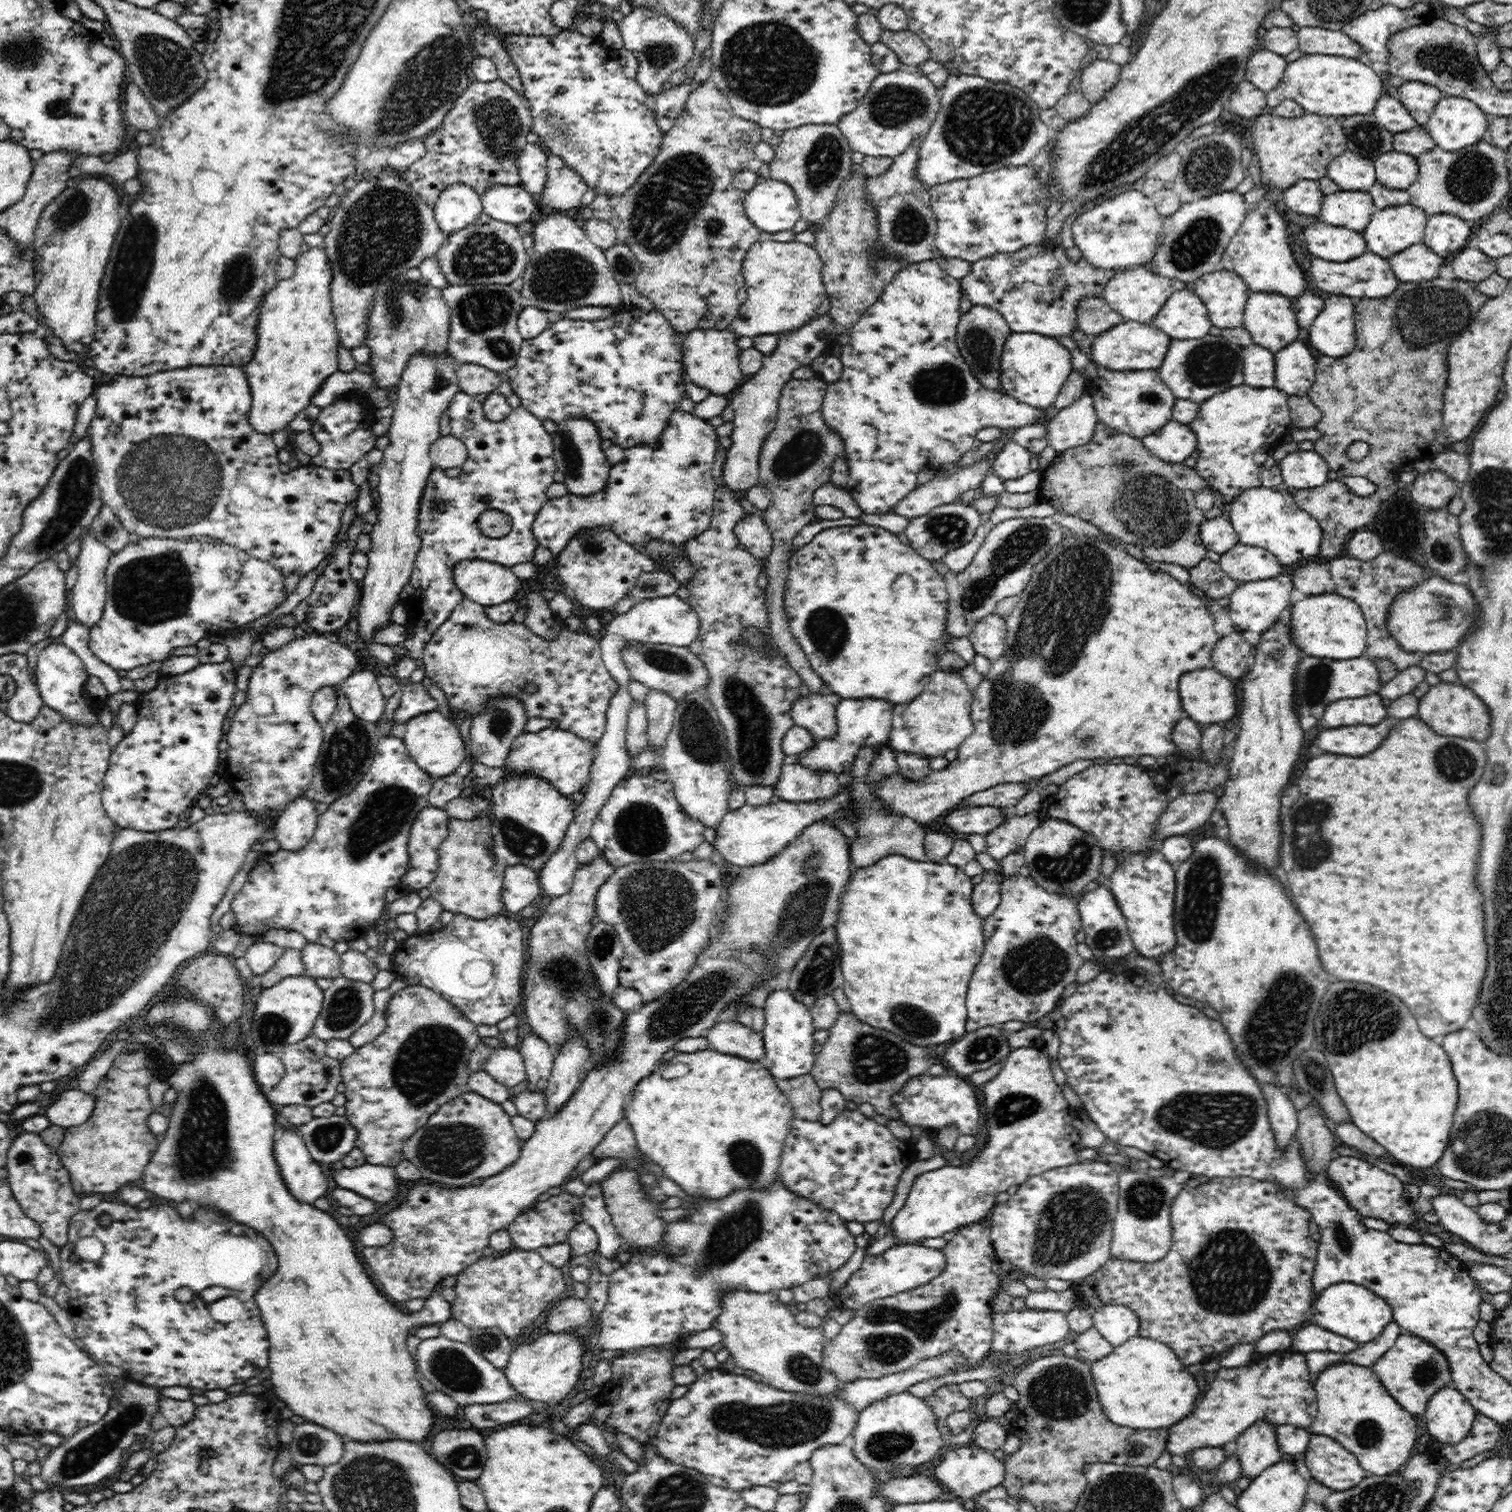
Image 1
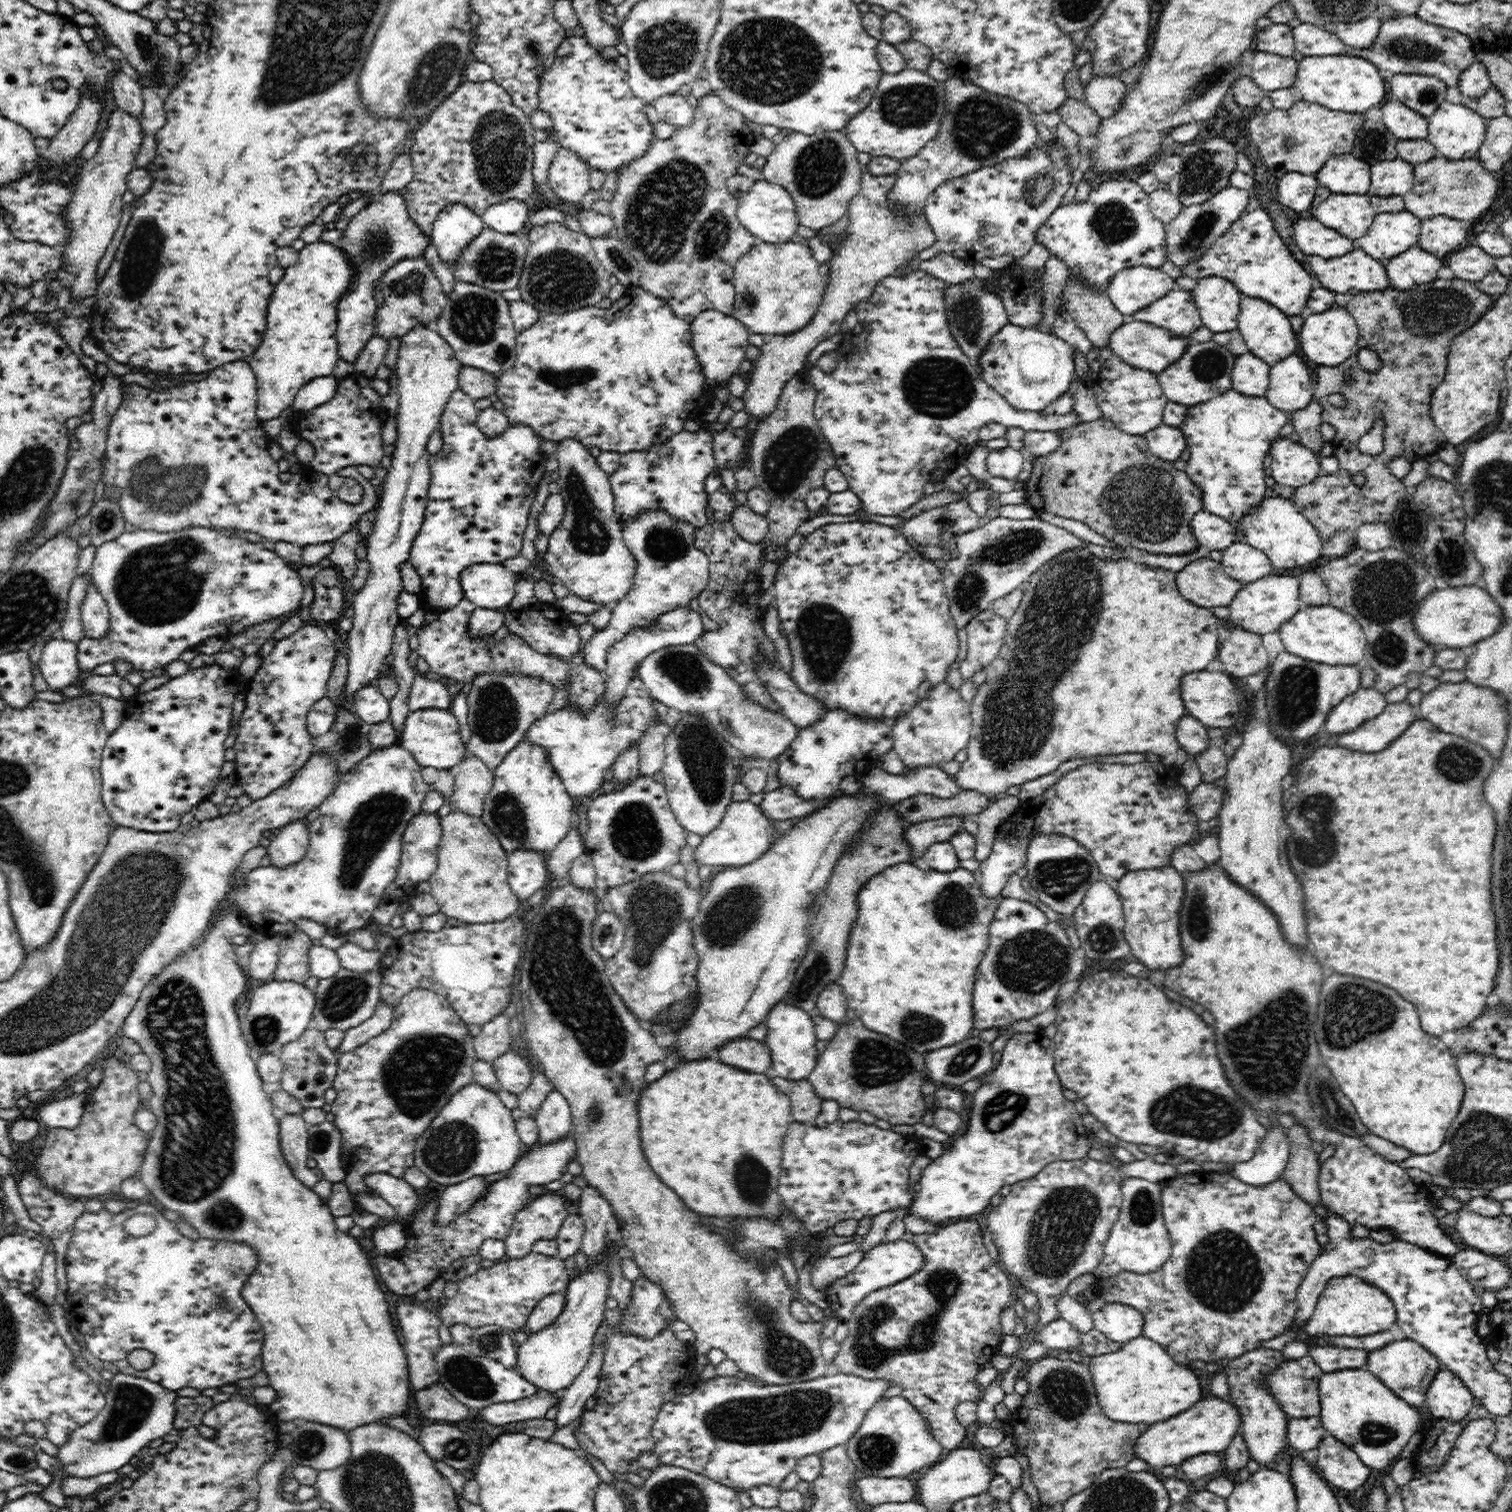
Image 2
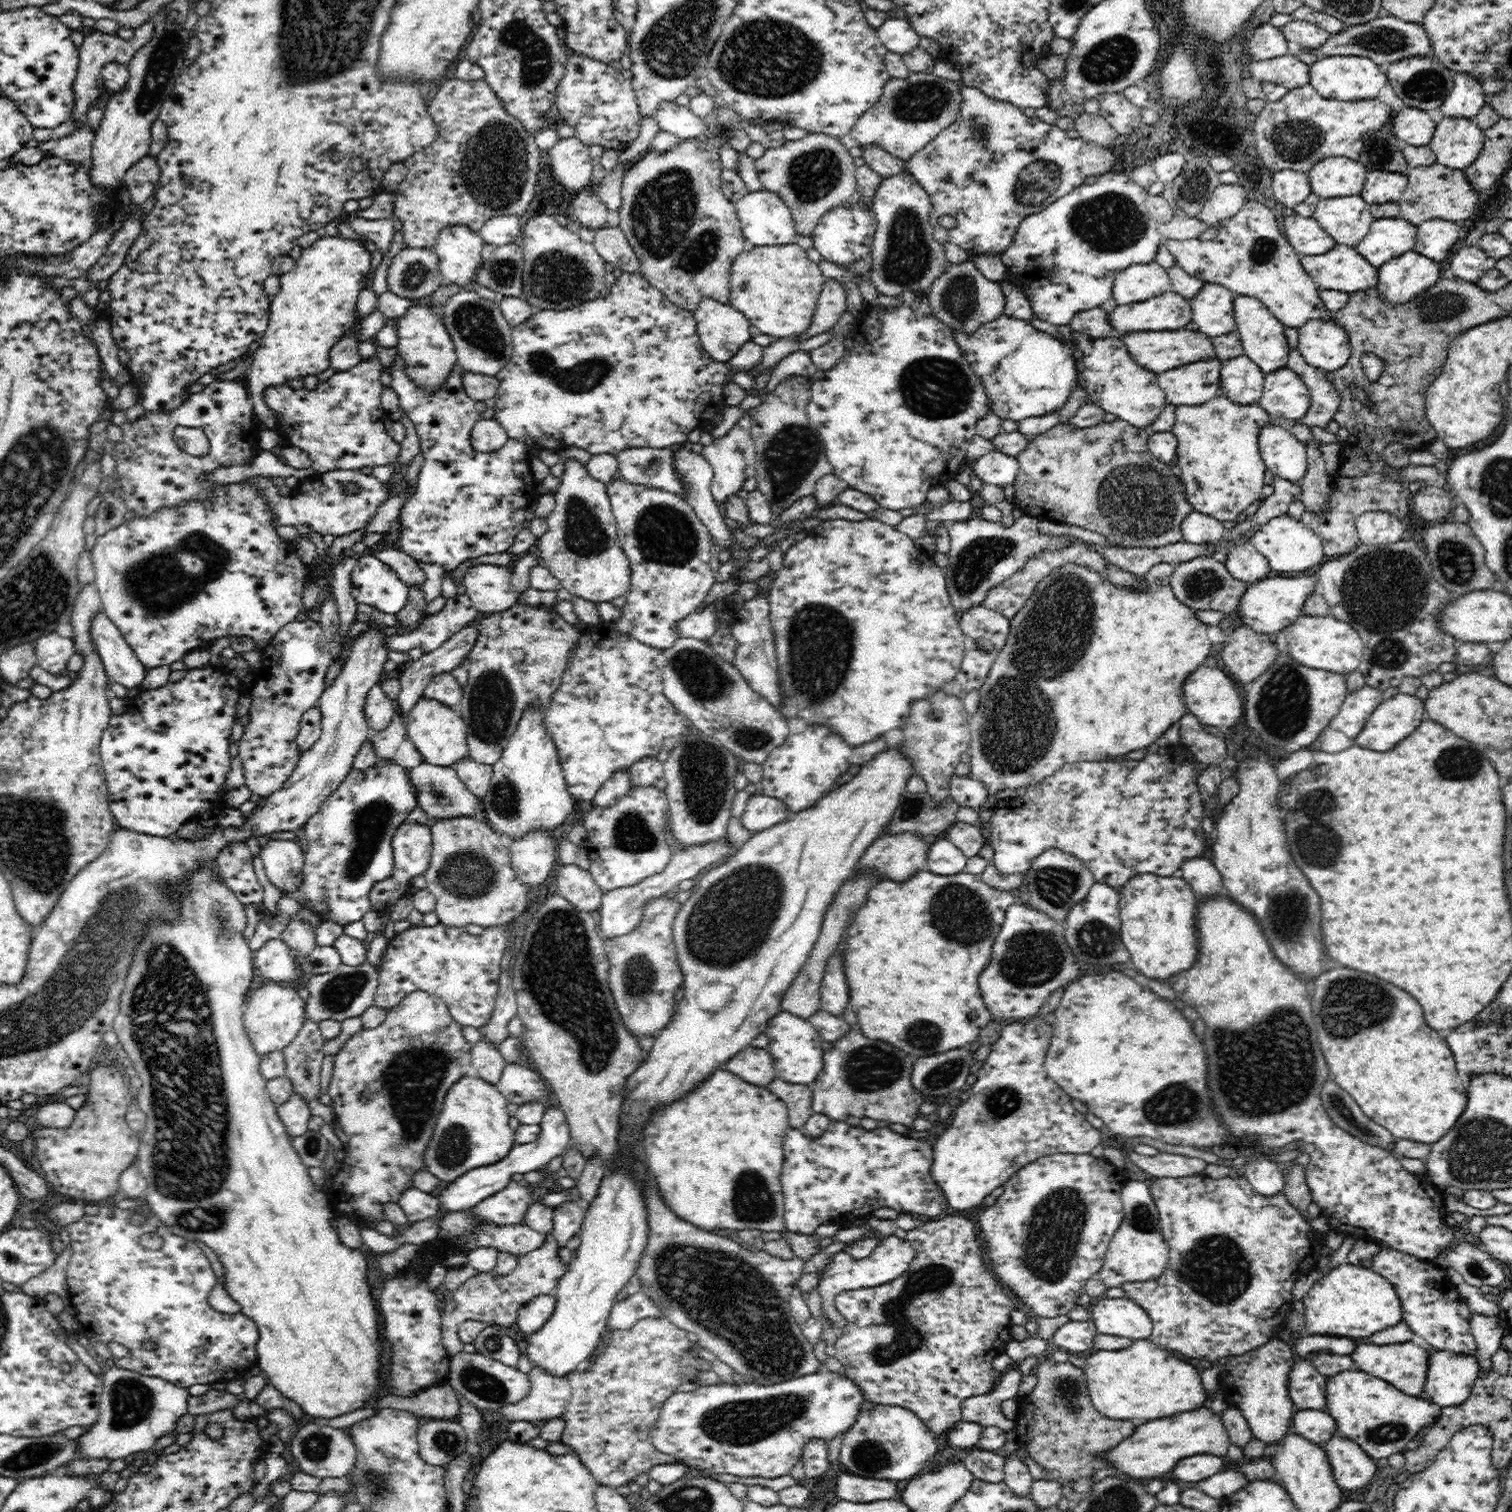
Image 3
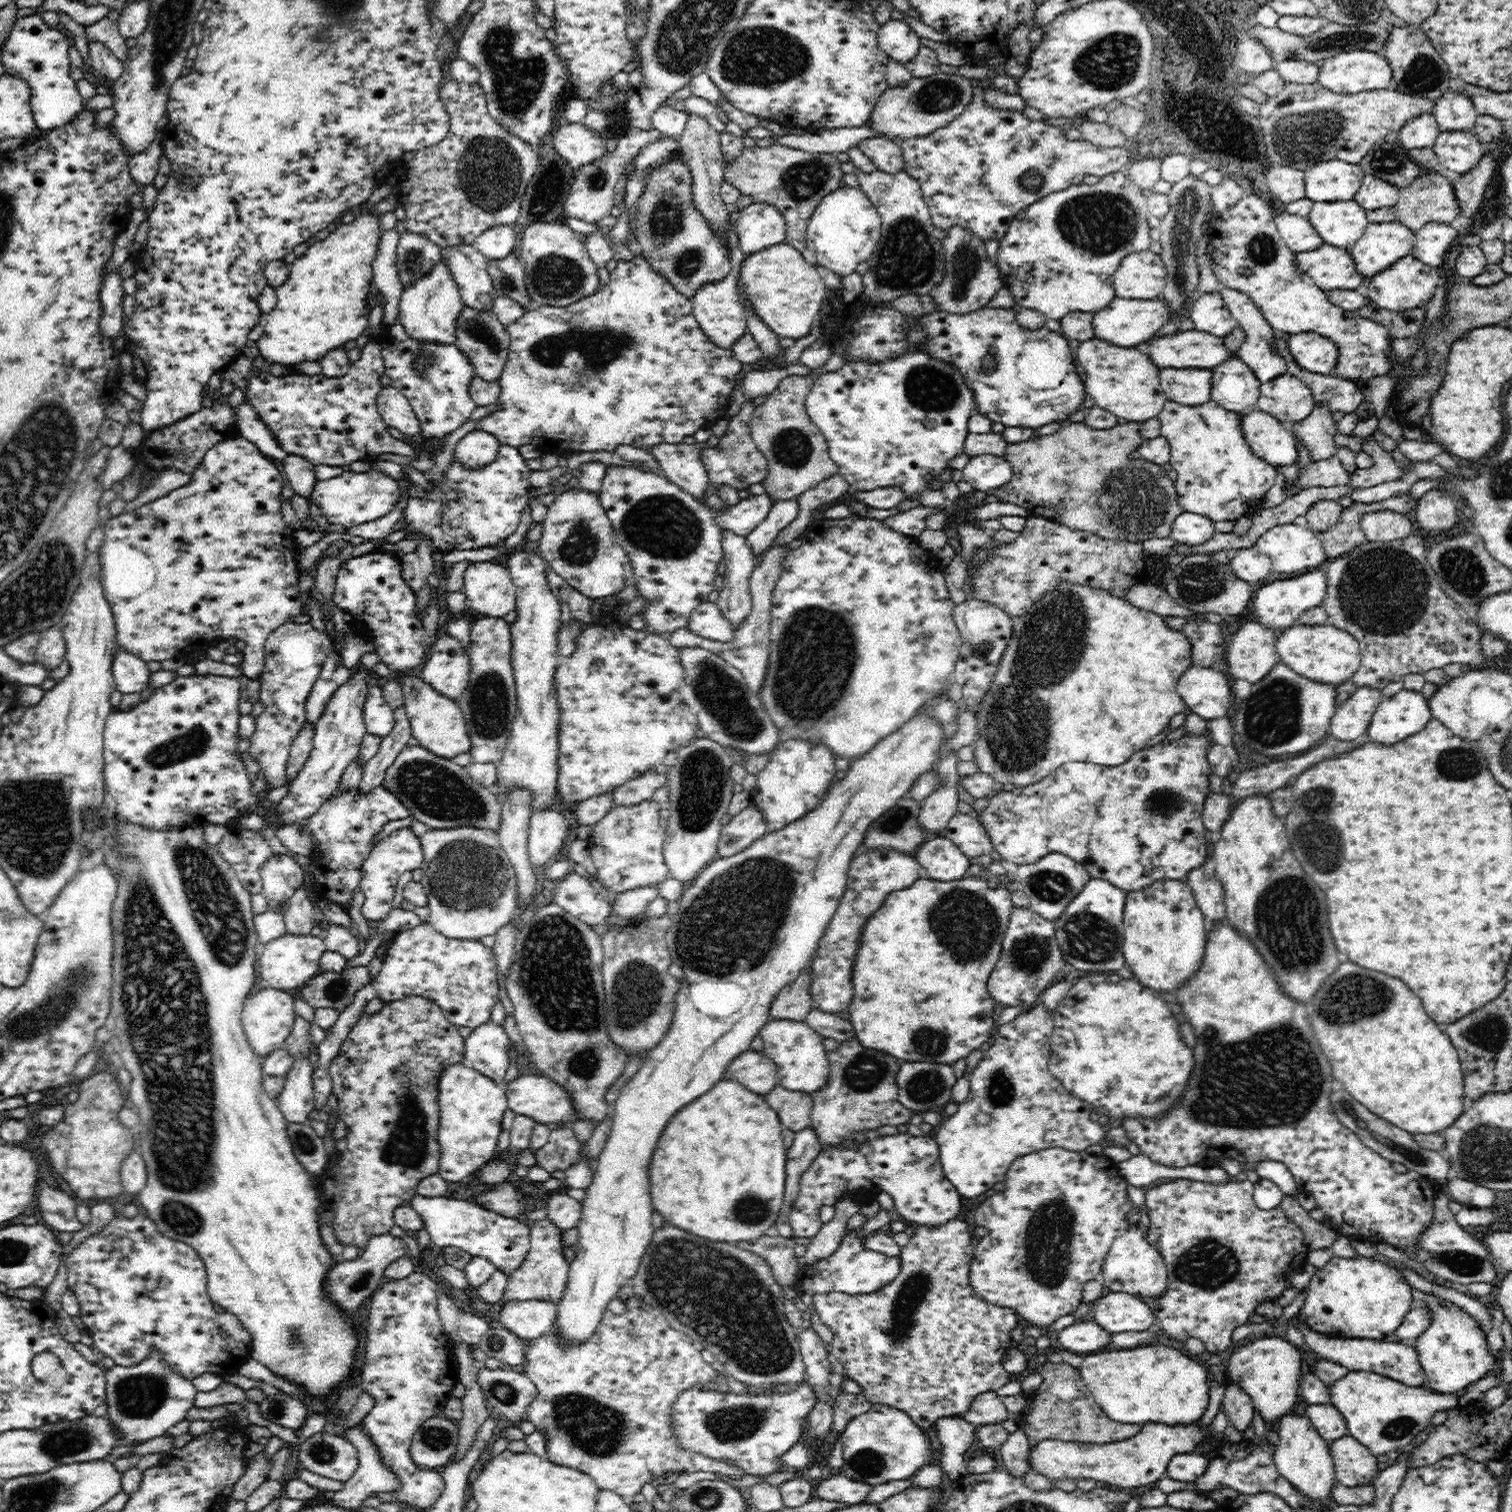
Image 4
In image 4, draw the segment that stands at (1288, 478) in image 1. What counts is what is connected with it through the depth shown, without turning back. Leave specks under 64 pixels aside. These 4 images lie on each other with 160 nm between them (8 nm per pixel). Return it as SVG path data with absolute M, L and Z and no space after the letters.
M1262 410L1240 414L1240 427L1246 443L1272 466L1292 466L1298 460L1298 447L1292 431Z

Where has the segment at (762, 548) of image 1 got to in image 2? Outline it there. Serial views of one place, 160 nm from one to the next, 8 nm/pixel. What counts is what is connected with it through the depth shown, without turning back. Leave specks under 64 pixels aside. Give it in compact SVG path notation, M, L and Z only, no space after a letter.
M746 504L736 506L736 510L730 516L730 523L743 540L754 545L761 545L769 531L765 515L754 512Z

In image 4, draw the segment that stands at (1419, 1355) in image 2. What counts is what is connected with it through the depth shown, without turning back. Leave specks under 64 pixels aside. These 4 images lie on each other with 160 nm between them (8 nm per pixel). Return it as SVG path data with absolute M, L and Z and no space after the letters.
M1304 1321L1299 1322L1300 1332L1303 1332L1304 1340L1307 1346L1316 1353L1328 1360L1336 1360L1336 1364L1344 1364L1348 1370L1366 1370L1366 1372L1375 1372L1388 1376L1396 1382L1402 1382L1408 1386L1418 1387L1425 1386L1427 1376L1419 1362L1416 1347L1404 1345L1397 1342L1388 1342L1385 1340L1377 1341L1376 1339L1359 1339L1359 1338L1334 1338L1328 1337L1320 1332L1313 1331Z

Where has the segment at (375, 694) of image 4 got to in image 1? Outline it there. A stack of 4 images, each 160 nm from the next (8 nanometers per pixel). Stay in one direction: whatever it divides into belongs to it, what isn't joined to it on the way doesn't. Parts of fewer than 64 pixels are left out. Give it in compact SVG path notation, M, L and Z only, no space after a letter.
M356 672L338 685L348 699L351 711L366 722L378 722L385 711L386 697L379 687L377 677L372 672Z

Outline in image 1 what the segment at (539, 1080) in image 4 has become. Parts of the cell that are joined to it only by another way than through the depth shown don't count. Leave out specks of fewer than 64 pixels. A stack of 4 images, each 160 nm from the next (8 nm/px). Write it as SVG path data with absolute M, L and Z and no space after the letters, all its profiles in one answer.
M508 1046L496 1048L491 1052L486 1059L484 1071L508 1088L527 1079L523 1056L519 1050Z

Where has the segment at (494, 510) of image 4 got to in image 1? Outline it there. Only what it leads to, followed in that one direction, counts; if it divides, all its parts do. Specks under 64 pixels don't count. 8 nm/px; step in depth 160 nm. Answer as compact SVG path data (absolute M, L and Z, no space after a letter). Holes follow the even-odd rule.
M458 392L448 406L448 416L451 435L459 438L466 445L468 458L460 467L460 474L456 477L443 474L442 469L435 466L421 492L417 524L421 546L409 582L414 587L415 594L404 602L409 612L406 627L415 631L408 631L401 644L406 650L403 656L408 656L412 660L418 660L422 656L424 644L430 640L436 628L448 620L456 605L465 598L454 580L453 568L457 562L480 559L497 562L507 567L522 564L522 562L533 562L533 554L539 543L532 532L532 523L536 520L536 514L540 512L540 508L549 499L546 496L546 490L554 484L554 474L557 471L553 456L552 435L544 429L543 420L534 416L524 406L514 408L508 416L504 417L504 420L492 421L484 417L482 403L476 402L473 396ZM486 510L500 510L510 516L512 529L507 537L488 538L480 532L476 522L478 522L478 516Z

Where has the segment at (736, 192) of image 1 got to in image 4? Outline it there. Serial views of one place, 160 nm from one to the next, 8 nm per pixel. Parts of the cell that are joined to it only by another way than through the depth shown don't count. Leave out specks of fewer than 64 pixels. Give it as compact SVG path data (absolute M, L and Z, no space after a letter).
M671 158L651 172L635 206L635 246L652 271L672 284L676 293L692 299L705 284L718 283L732 270L731 252L692 204L691 170L684 160Z

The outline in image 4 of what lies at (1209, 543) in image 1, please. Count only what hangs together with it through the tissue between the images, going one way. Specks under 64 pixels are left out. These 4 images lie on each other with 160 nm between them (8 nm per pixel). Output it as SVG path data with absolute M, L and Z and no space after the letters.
M1184 511L1171 520L1171 538L1178 544L1198 546L1212 539L1216 530L1208 517Z

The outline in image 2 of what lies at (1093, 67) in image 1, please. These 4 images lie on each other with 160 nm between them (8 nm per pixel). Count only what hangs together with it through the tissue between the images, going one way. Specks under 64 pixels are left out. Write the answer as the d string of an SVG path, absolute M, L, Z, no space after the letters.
M1093 75L1085 86L1085 101L1102 119L1108 118L1120 108L1126 91L1126 84L1114 75Z

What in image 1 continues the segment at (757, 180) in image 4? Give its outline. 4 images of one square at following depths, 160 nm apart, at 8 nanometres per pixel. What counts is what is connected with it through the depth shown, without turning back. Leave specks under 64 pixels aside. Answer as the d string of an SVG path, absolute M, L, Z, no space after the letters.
M807 124L784 131L781 142L774 147L769 178L790 185L798 199L801 218L811 226L822 224L835 205L841 182L853 175L852 147L837 124Z

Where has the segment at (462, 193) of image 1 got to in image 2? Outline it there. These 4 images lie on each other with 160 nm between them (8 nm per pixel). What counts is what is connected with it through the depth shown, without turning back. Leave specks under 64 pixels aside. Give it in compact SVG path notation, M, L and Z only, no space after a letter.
M455 202L443 208L436 217L431 230L431 244L438 251L440 259L454 268L458 262L457 256L462 249L471 243L476 236L484 230L485 224L480 215L476 215L472 209L466 207L466 203Z

